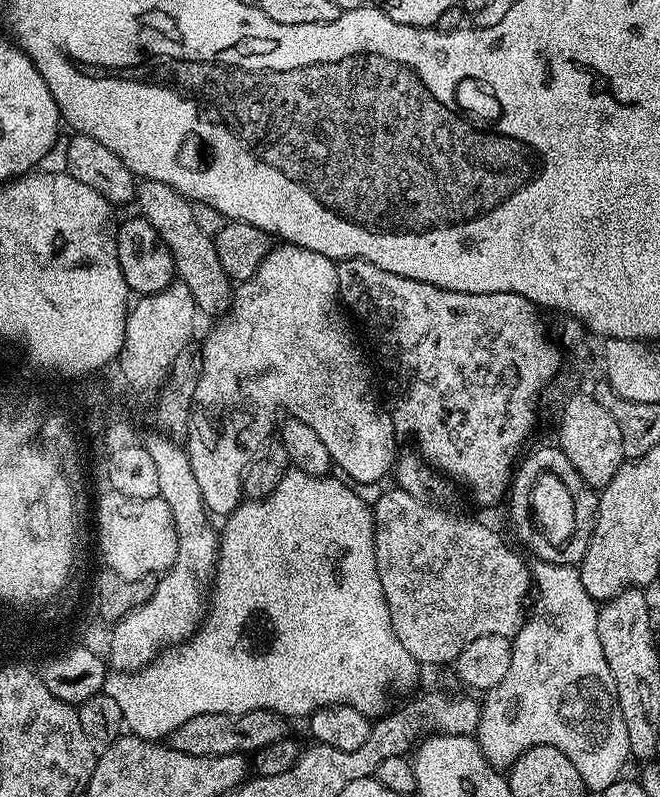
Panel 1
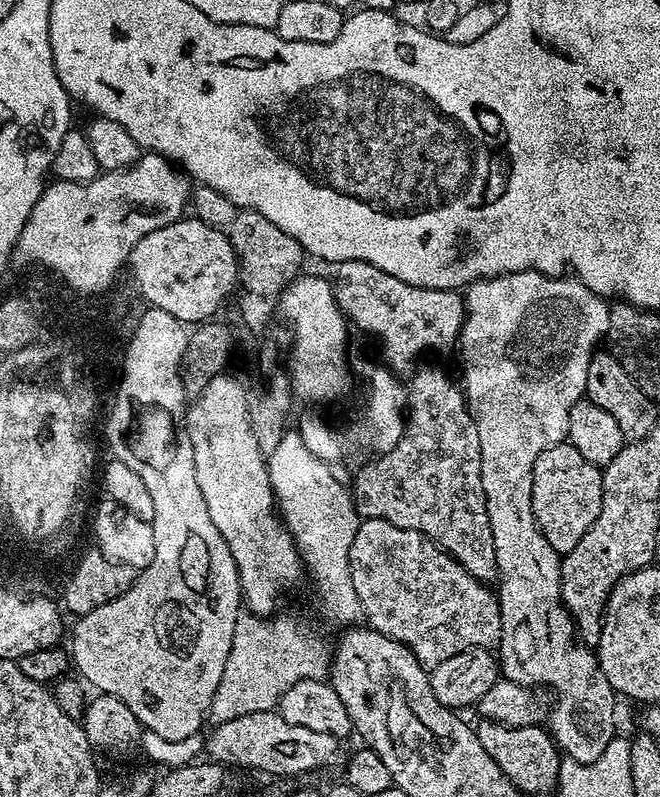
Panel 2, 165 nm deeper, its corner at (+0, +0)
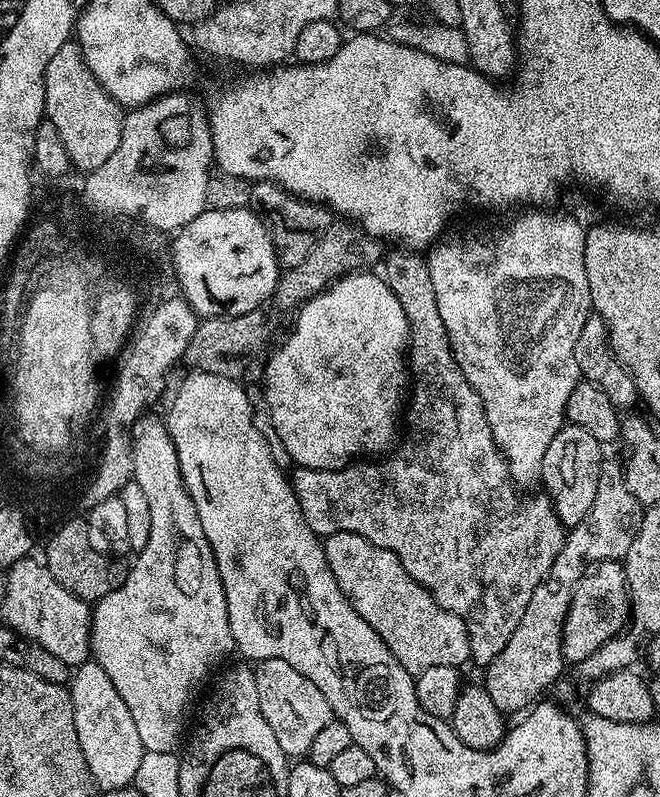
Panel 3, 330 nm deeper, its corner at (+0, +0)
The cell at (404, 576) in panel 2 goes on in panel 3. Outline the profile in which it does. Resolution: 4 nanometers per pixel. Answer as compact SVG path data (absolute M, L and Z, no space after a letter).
M345 532L325 536L322 543L324 557L330 566L330 574L334 574L342 594L346 594L354 610L358 610L358 614L366 618L370 626L374 626L378 638L386 642L386 646L396 655L398 662L405 670L419 674L430 670L430 666L450 666L459 669L460 664L467 665L471 661L470 638L462 618L458 618L458 614L450 614L450 610L442 610L442 606L438 606L433 596L418 581L410 578L410 574L393 552L382 550L366 542L358 534L346 534Z

